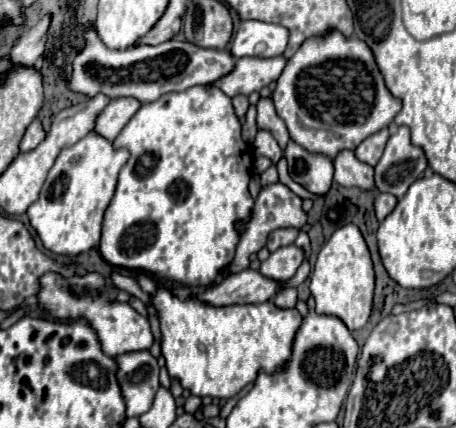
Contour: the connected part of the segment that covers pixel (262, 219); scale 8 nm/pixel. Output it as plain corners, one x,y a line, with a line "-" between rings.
282,182
278,184
272,184
272,186
266,186
260,190
258,198
256,198
256,204
254,204
254,212
252,212
252,220
248,220
248,224
240,224
242,228
242,236
240,236
240,244
236,248
236,256
232,260
232,264
228,266
230,274
236,274
236,272
242,272
248,268
248,256
258,252
264,244
266,244
266,238
272,230
276,228
302,228
306,224
306,212
302,210
302,200
288,188
284,186

